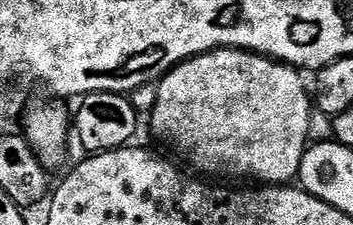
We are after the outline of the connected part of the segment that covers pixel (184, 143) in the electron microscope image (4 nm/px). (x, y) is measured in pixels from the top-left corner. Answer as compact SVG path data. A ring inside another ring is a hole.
M217 49L215 52L204 53L184 61L174 69L170 69L166 77L156 82L157 102L151 114L153 133L165 145L170 145L185 161L190 161L201 173L210 173L213 177L246 177L246 182L260 183L265 187L285 187L298 180L301 172L301 160L307 148L309 136L309 114L311 112L311 93L305 90L301 82L302 74L292 65L282 65L281 62L263 57L259 53L251 53L243 49Z

